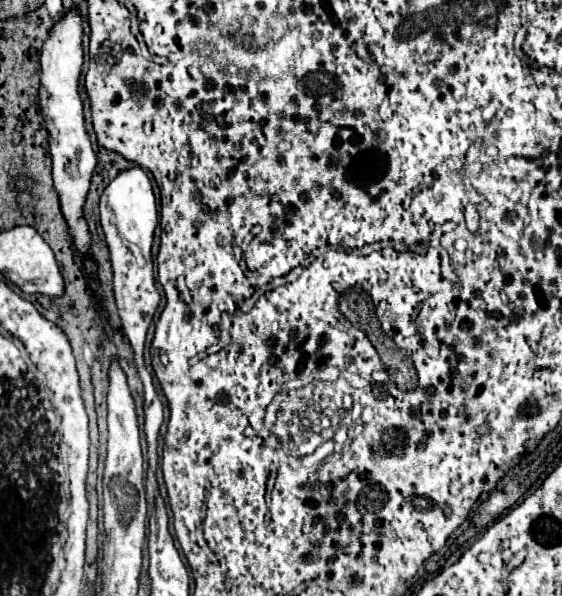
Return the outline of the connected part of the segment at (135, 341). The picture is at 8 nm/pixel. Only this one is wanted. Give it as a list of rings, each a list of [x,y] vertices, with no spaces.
[[[133,167],[127,169],[123,173],[119,173],[109,187],[103,191],[101,195],[101,227],[105,231],[107,237],[107,247],[111,253],[111,263],[113,263],[113,291],[115,291],[115,299],[117,299],[117,309],[123,321],[123,331],[129,337],[129,343],[135,351],[135,365],[137,371],[141,375],[143,381],[143,401],[145,401],[145,439],[147,439],[147,457],[149,457],[149,469],[147,469],[147,481],[145,481],[145,489],[147,495],[155,495],[153,505],[155,507],[165,507],[161,495],[159,495],[159,487],[157,487],[157,479],[155,479],[155,471],[157,471],[157,437],[159,437],[159,429],[163,425],[163,403],[155,391],[155,385],[151,381],[149,371],[145,369],[143,363],[143,351],[145,351],[145,335],[147,329],[153,321],[153,315],[159,307],[159,291],[155,287],[153,281],[153,259],[151,259],[151,247],[153,247],[153,233],[155,227],[159,224],[158,207],[155,205],[155,195],[151,189],[151,181],[145,175],[145,171],[141,167]]]

